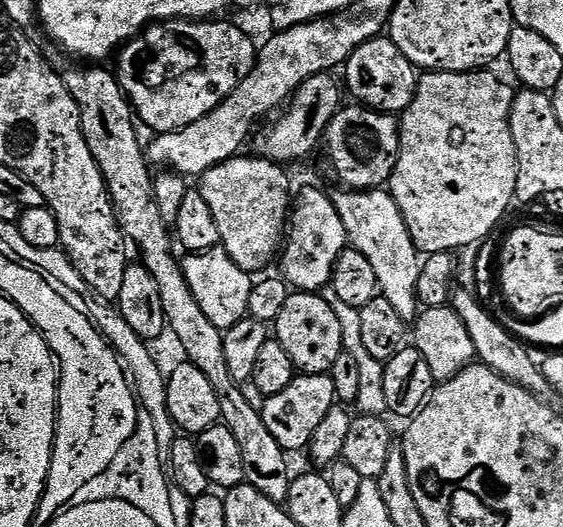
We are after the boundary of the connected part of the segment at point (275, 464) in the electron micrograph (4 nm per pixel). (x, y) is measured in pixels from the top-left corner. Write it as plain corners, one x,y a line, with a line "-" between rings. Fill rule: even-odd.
55,45
50,46
42,48
43,57
62,74
64,85
77,101
83,136
101,169
103,180
107,183
111,203
115,206
115,216
119,219
119,228
133,244
134,250
135,247
139,250
139,255
143,258
140,259
143,268
151,274
153,281
157,281
161,289
161,305
165,305
165,317
182,342
187,362
201,369
205,377
209,377
217,393
222,426
227,427
229,433
233,433
233,438
237,440
237,445
241,445
241,461
245,461
245,482
253,485
253,489
265,493
269,501
286,504
293,478
293,471
287,468
288,452
284,451
281,445
277,445
273,433
269,433
262,410
245,401
242,386
230,376
225,361
224,332
220,331
217,325
213,325
213,321
205,317
201,305
197,305
197,297
193,297
183,276
180,260
177,255
175,259
174,253
171,252
173,235
169,224
161,217
161,209
157,209
153,171
149,166
144,144
139,144
133,108
122,82
116,76
114,79
103,65
67,67
68,52

